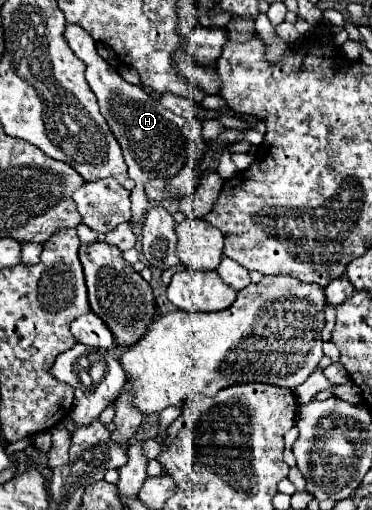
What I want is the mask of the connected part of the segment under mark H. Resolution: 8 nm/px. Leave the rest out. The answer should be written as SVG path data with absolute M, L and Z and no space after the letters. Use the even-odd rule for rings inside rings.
M66 24L64 40L70 46L70 50L86 64L86 80L90 84L90 90L96 94L100 114L106 118L112 134L116 136L124 162L128 166L128 176L135 182L132 190L132 222L140 222L142 214L146 212L150 203L145 195L144 184L152 178L170 178L172 174L180 172L180 166L184 162L196 162L204 158L204 150L208 150L208 142L200 138L202 120L184 120L182 116L176 116L174 112L166 110L158 98L144 92L142 86L128 84L110 64L106 64L96 54L96 42L86 30L80 30L80 26Z

